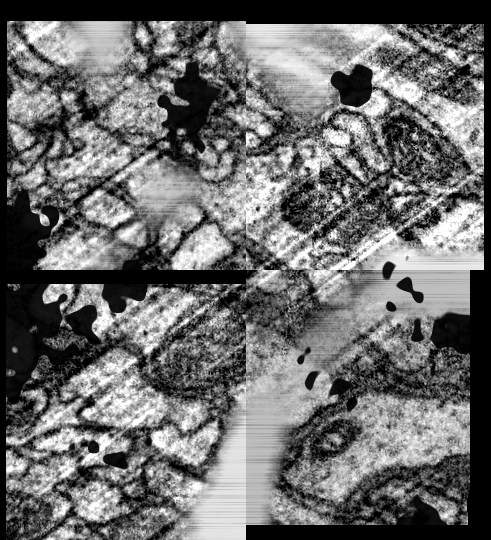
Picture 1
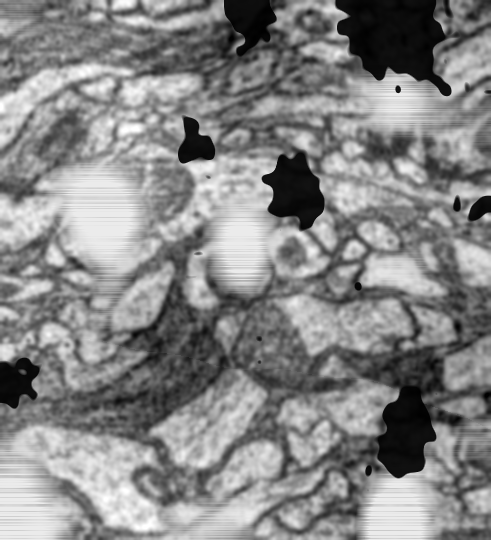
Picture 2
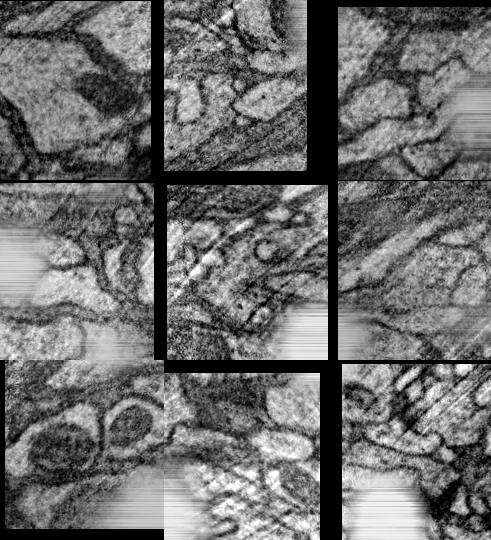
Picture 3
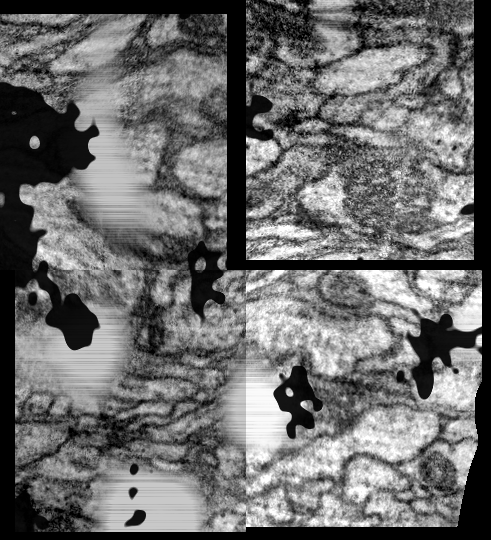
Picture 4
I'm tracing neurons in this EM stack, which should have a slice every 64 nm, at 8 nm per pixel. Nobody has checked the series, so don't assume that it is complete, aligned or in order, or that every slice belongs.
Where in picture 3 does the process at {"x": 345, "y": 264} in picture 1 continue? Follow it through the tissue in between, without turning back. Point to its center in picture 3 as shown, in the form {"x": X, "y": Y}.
{"x": 264, "y": 62}

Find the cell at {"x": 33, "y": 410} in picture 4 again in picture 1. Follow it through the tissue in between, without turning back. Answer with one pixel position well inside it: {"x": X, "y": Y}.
{"x": 246, "y": 142}

